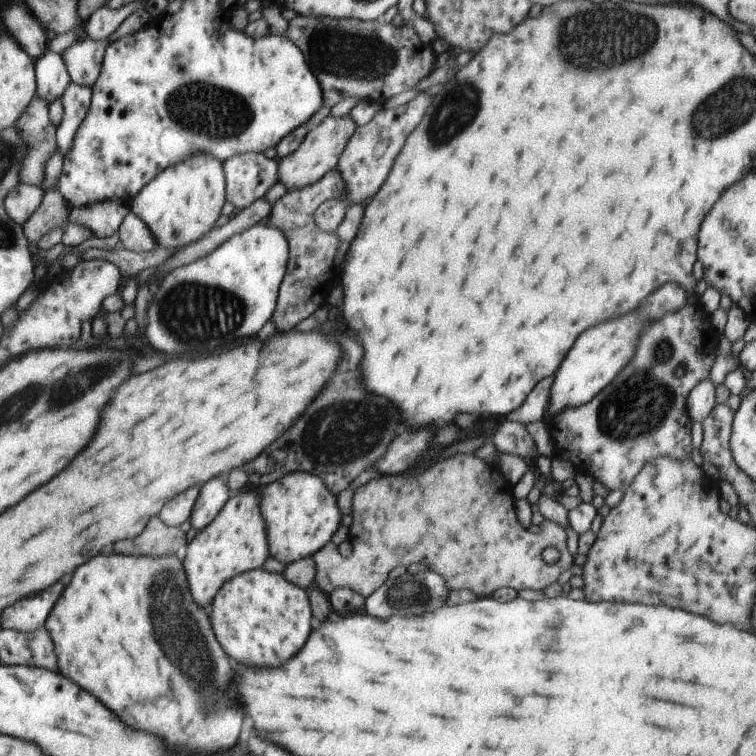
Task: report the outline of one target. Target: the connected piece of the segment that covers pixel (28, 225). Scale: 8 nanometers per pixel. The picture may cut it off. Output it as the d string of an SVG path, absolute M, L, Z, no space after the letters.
M59 188L45 190L38 210L23 224L23 231L27 235L28 242L35 245L50 230L66 225L70 212L71 208Z

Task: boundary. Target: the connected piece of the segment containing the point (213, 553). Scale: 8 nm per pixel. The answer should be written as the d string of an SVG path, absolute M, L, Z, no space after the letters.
M250 491L231 495L215 520L206 529L197 532L187 544L183 566L186 568L192 598L208 611L224 582L237 574L262 568L269 556L266 524L260 512L260 496Z

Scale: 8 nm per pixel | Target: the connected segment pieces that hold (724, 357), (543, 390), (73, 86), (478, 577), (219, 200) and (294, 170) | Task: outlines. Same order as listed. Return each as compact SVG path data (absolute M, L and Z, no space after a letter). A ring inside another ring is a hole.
M722 334L721 339L719 340L718 350L716 350L716 362L714 362L714 366L712 367L712 370L710 370L709 376L714 387L724 383L726 376L728 376L732 370L736 370L736 368L740 368L740 371L742 371L742 374L746 378L744 390L739 394L739 397L743 399L745 395L747 395L747 385L751 380L752 372L742 368L740 359L738 356L734 356L734 352L732 352L730 340Z
M554 376L544 378L542 382L538 382L532 392L528 394L528 398L524 400L524 404L518 410L510 412L506 416L506 420L520 422L525 425L544 420L546 412L549 411L552 384L554 384Z
M70 82L61 96L64 114L62 124L57 130L59 151L62 155L68 154L68 148L72 148L76 128L86 118L86 112L91 107L92 91L90 86Z
M457 453L448 456L444 460L432 460L432 464L424 470L410 470L400 474L382 475L380 478L374 478L367 484L360 486L355 490L352 498L352 524L350 527L350 542L353 546L352 554L349 557L342 557L338 551L338 546L332 541L328 542L324 548L321 548L314 554L313 560L316 562L316 578L314 586L320 588L327 596L335 589L340 587L351 588L355 590L362 598L368 598L370 594L376 592L386 579L390 571L396 567L396 562L400 560L400 540L392 540L392 554L390 558L386 554L376 556L376 548L382 546L386 536L380 536L380 530L388 526L388 522L398 522L398 518L408 518L416 516L416 528L420 522L424 522L424 528L428 530L430 536L436 536L438 532L438 550L434 556L430 552L418 554L418 550L412 550L408 544L406 552L406 542L402 542L402 560L420 562L426 564L430 570L436 570L446 578L448 588L460 590L468 588L478 596L492 596L493 592L500 588L514 589L517 593L520 590L542 590L548 588L550 584L557 582L558 576L562 572L571 568L573 563L572 554L568 551L566 545L566 530L559 524L549 520L544 520L541 524L539 534L534 534L522 527L516 517L514 508L513 490L509 482L504 478L503 473L498 467L486 463L474 454ZM547 548L555 548L560 552L560 558L554 564L548 564L542 559L542 552Z
M200 152L188 158L187 161L162 170L159 176L139 193L138 197L133 198L129 207L150 228L160 248L176 250L176 248L180 249L190 245L191 242L199 241L206 233L211 232L218 217L227 208L225 190L223 163L215 155Z
M350 114L342 117L328 115L314 130L308 131L302 144L298 146L298 150L292 152L290 156L278 160L278 181L284 184L288 191L298 190L318 182L327 172L337 166L348 140L352 138L356 128L358 126L350 118Z

